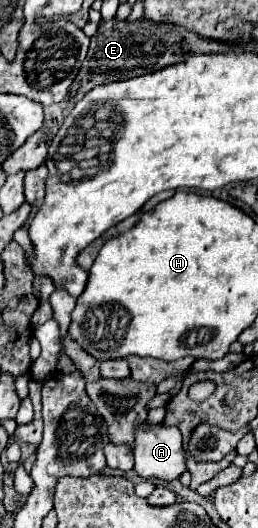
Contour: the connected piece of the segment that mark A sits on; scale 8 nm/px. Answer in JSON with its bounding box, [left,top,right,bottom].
[135,425,185,479]

